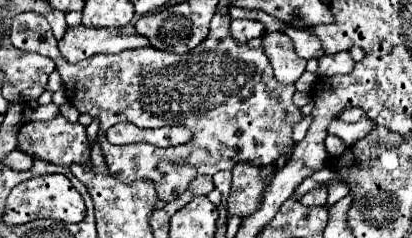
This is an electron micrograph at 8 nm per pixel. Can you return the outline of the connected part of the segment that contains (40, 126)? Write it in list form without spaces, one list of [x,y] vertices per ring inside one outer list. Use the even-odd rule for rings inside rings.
[[[57,115],[55,119],[49,119],[49,121],[23,123],[17,135],[17,149],[31,157],[43,159],[47,163],[57,163],[57,165],[71,165],[71,163],[87,165],[89,155],[91,155],[91,145],[87,141],[85,127],[79,121],[77,123],[67,121],[63,115]]]

